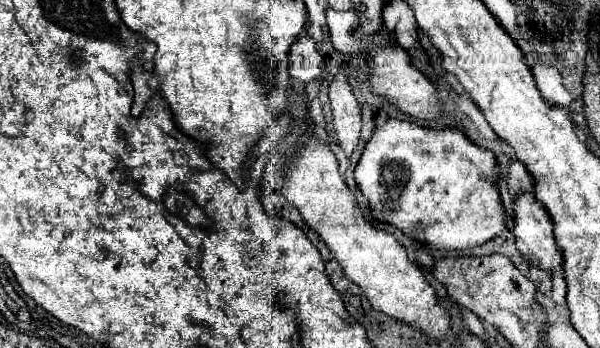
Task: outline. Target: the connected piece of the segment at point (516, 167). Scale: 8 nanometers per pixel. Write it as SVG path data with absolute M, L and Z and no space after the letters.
M511 158L511 166L507 170L507 184L509 184L509 192L511 194L519 194L519 192L535 192L535 180L529 174L529 170L517 162L517 158Z

